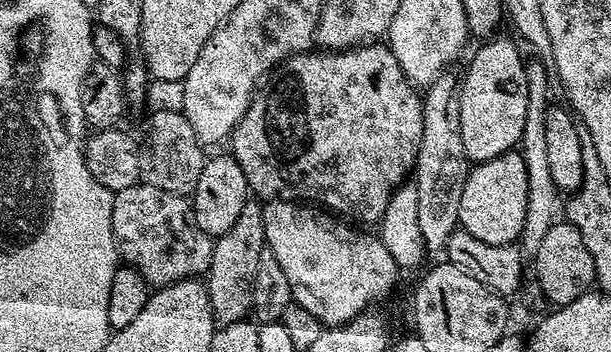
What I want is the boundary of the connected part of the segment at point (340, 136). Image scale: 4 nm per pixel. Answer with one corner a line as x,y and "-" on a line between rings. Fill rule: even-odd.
369,41
350,50
310,49
302,51
299,55
290,55
284,63
280,64
268,83
269,88
266,91
261,89
254,94
253,100
249,102
247,113
241,118
239,125
235,125
231,136
231,144
233,143
231,154
235,161
239,161
239,169
243,169
243,177
247,177
250,192
261,201
282,199
288,203
304,201
309,205
320,205
357,225
380,224
394,191
408,180
405,179
408,175
410,178
414,174
419,145
423,137
422,96
415,84
403,73
392,49
384,42

